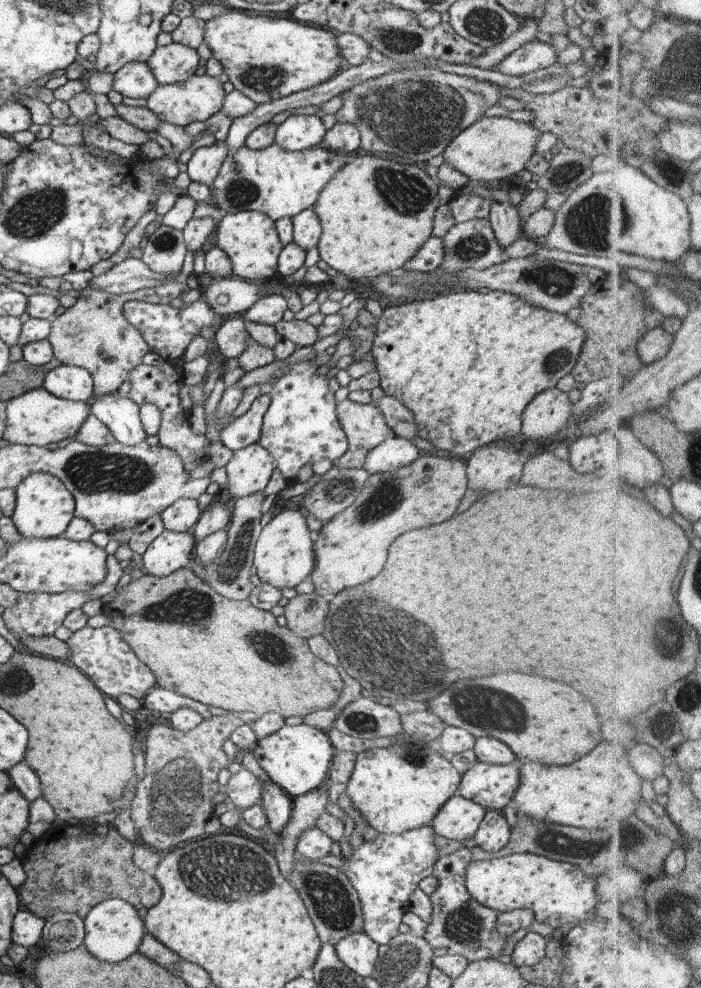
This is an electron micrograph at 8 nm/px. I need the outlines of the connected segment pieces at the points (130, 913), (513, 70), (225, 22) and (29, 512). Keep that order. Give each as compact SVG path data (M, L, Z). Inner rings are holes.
M107 899L89 910L83 920L85 935L83 945L101 963L119 963L130 955L139 952L139 946L146 934L145 924L137 910L125 900Z
M530 41L509 54L496 69L505 75L524 76L556 61L556 49L550 42Z
M232 9L207 21L204 42L222 63L233 88L256 103L314 88L335 77L346 65L336 32L292 18L252 17Z
M32 473L15 489L15 507L11 514L15 527L26 539L60 537L75 516L75 500L65 484L48 473Z

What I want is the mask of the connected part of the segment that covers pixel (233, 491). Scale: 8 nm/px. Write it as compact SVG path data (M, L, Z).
M259 443L233 452L225 466L230 496L245 497L259 493L266 488L274 468L274 457Z

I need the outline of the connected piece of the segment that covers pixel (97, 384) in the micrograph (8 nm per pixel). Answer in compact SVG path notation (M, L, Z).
M166 282L154 288L117 295L88 285L80 291L76 303L51 323L47 339L52 345L53 356L61 363L88 370L92 375L93 393L96 396L116 392L150 350L138 329L124 318L123 304L128 301L144 301L168 305L174 298L183 297L183 292L187 290L185 283Z

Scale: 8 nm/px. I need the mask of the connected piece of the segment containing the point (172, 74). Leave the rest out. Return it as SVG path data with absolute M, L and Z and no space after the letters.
M170 43L156 47L147 60L159 85L181 83L194 75L200 56L196 49L182 43Z

